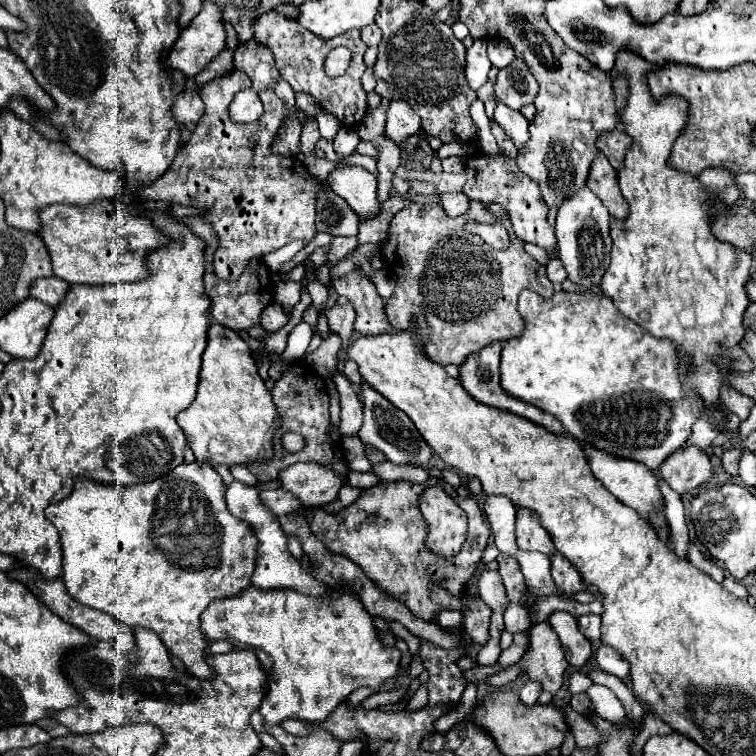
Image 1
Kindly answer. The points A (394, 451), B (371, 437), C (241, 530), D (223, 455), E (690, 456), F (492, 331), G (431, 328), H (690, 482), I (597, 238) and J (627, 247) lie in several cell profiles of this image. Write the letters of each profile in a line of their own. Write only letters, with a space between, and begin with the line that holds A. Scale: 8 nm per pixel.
A B
C
D
E H
F G
I
J

